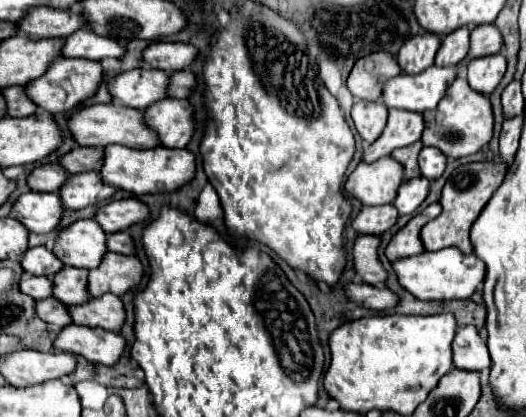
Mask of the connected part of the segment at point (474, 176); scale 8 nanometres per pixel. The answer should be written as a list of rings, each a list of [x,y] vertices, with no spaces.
[[[482,161],[482,163],[468,163],[460,165],[446,181],[442,189],[442,213],[426,223],[420,231],[422,243],[426,251],[438,251],[444,247],[458,247],[462,253],[472,253],[470,245],[470,227],[484,209],[484,205],[490,201],[494,191],[500,187],[506,175],[506,165],[504,163],[492,163],[492,161]]]

